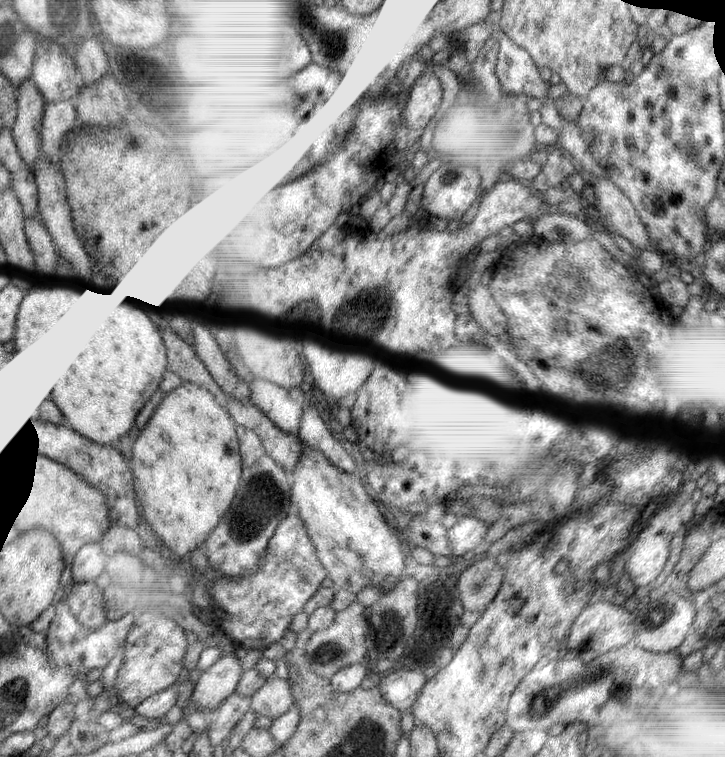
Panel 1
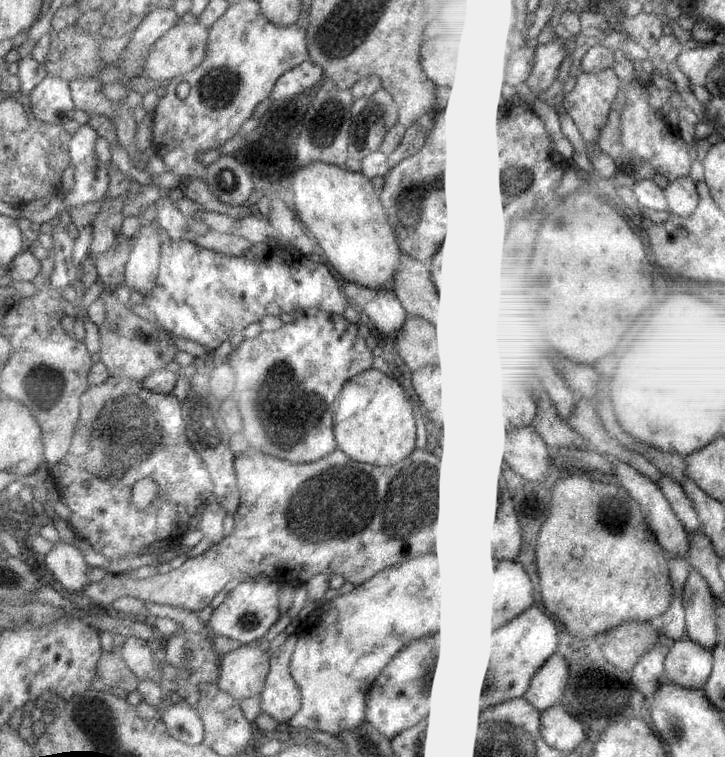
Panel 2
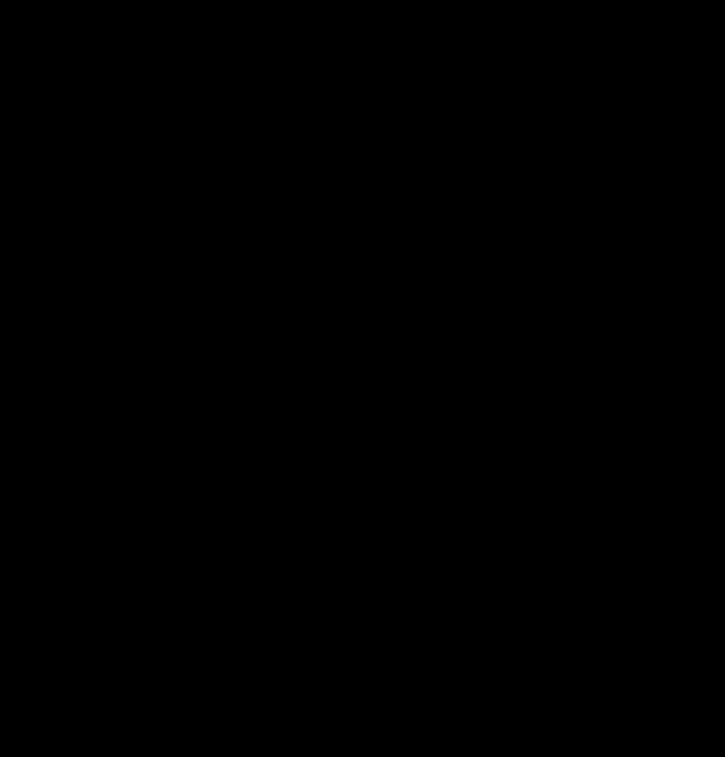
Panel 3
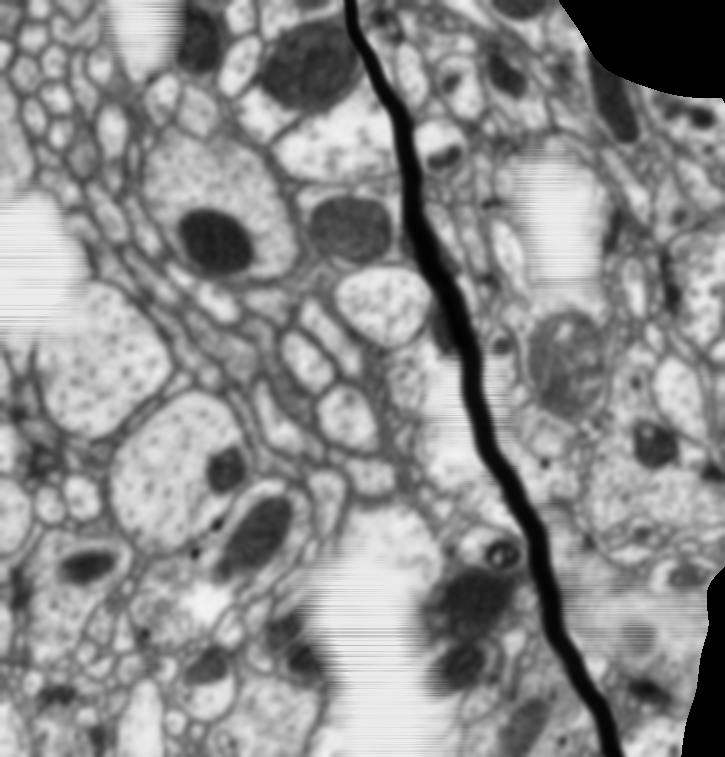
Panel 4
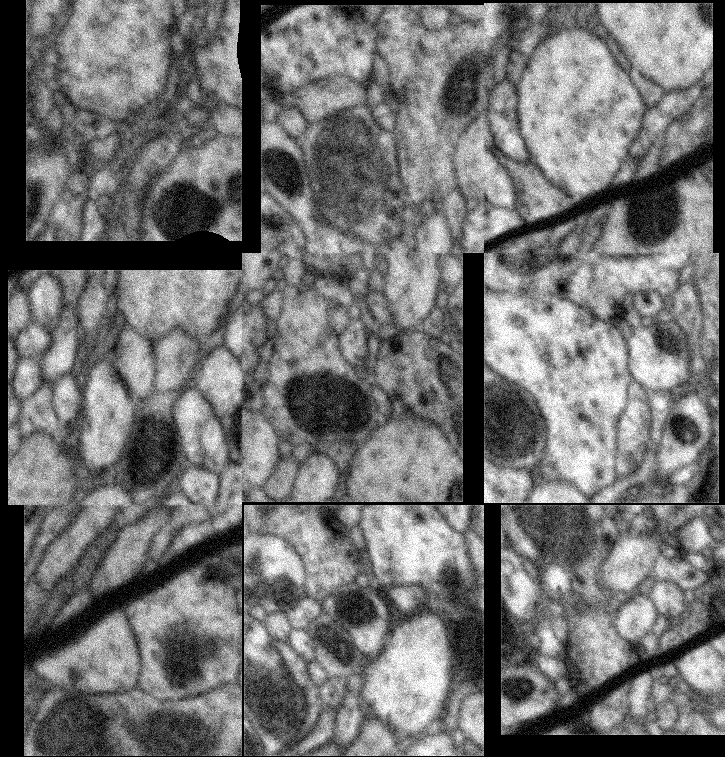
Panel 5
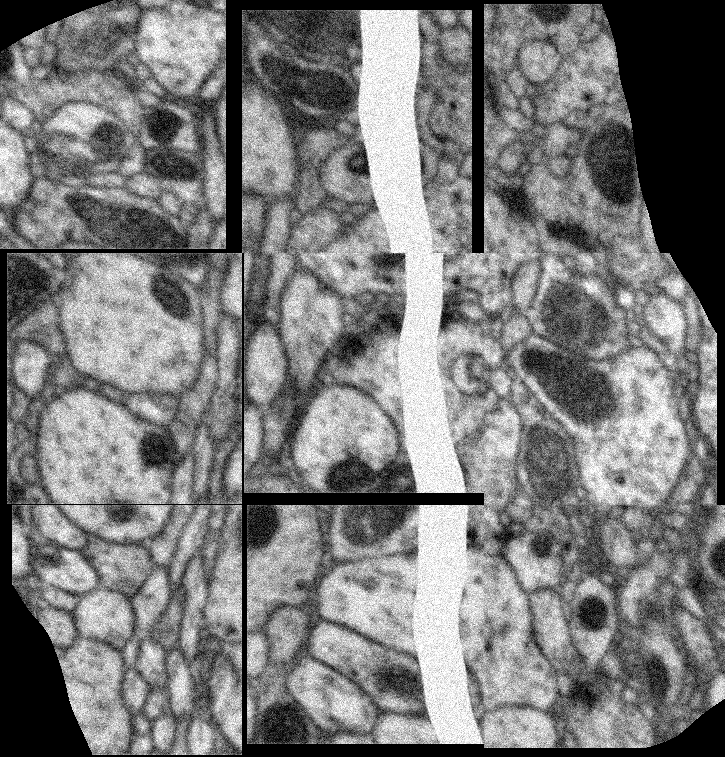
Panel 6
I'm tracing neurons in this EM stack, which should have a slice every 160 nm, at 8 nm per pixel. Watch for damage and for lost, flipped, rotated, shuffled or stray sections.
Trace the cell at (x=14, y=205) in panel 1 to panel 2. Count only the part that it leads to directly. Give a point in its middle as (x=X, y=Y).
(x=715, y=524)

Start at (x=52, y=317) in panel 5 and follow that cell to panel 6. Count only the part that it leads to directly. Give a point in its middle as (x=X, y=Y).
(x=151, y=661)

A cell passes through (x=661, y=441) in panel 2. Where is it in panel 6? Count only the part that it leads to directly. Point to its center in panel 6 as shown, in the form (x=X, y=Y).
(x=106, y=472)

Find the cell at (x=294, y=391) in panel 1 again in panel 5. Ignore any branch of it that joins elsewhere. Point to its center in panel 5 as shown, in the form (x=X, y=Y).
(x=119, y=569)

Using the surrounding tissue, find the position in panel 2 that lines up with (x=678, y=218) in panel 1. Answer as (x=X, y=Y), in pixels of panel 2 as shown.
(x=29, y=588)

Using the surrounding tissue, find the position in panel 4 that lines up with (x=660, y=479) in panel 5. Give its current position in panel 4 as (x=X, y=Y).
(x=434, y=26)

